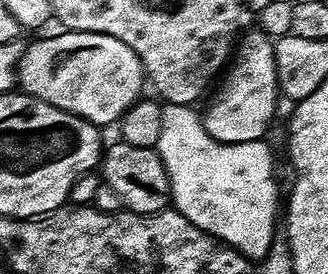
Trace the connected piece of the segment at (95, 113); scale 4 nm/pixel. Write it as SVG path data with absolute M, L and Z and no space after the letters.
M58 30L58 35L49 35L46 39L37 39L30 47L21 52L21 60L17 63L16 86L22 92L39 101L47 101L67 113L79 116L99 129L116 124L127 109L142 98L141 86L146 86L147 76L135 49L123 45L110 35L103 33L87 33L86 31Z

